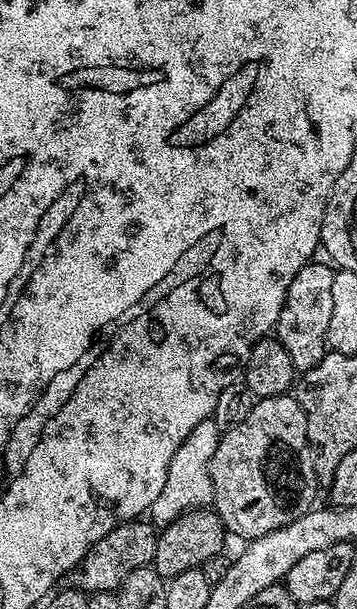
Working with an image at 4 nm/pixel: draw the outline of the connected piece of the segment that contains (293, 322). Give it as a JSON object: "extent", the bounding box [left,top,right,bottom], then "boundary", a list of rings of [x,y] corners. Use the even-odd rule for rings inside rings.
{"extent":[274,263,335,373],"boundary":[[[308,263],[293,275],[293,283],[289,283],[289,291],[285,295],[285,303],[281,307],[279,322],[274,332],[279,341],[289,351],[289,359],[293,359],[293,367],[300,373],[309,372],[327,352],[327,332],[329,318],[333,315],[333,275],[335,269],[330,264],[315,265]]]}

